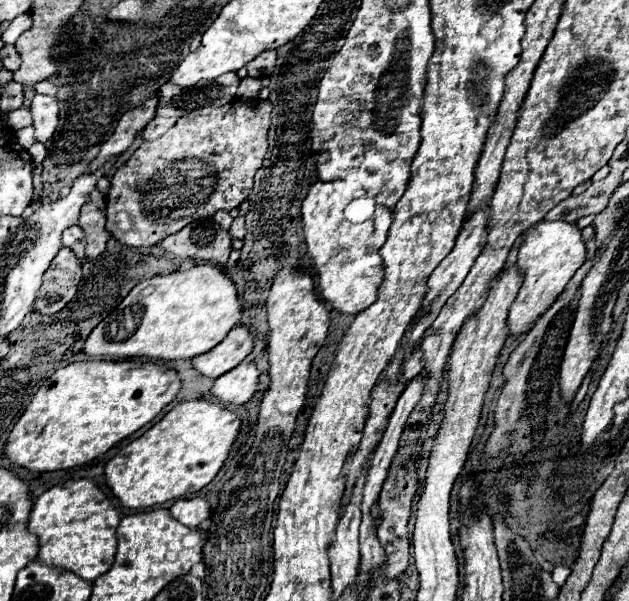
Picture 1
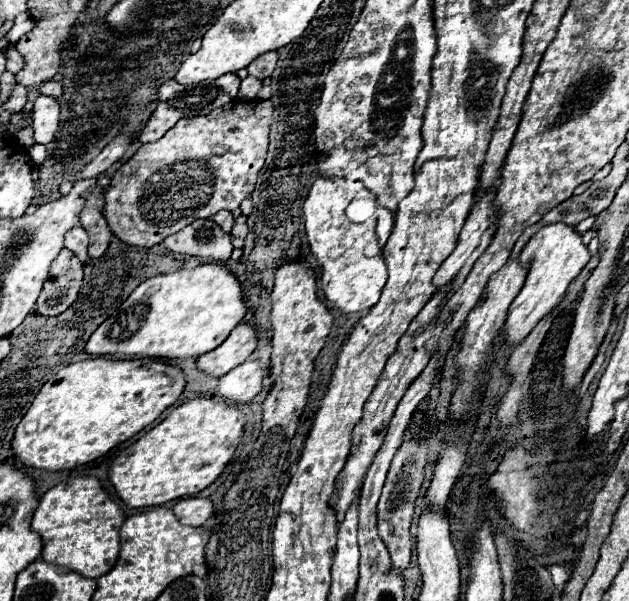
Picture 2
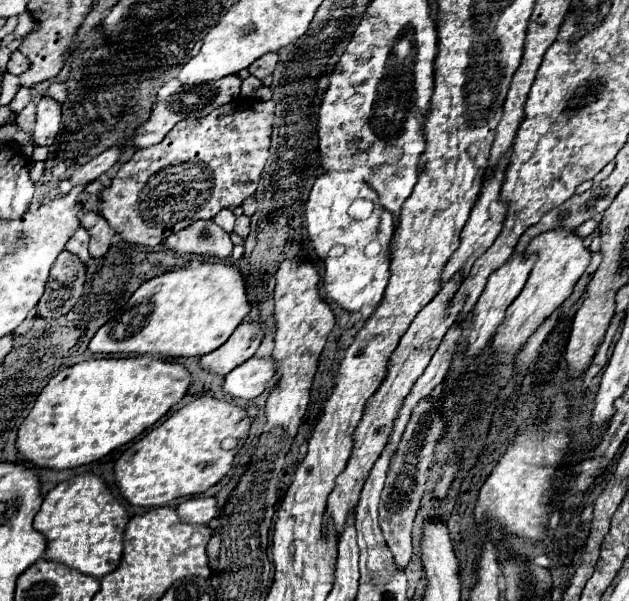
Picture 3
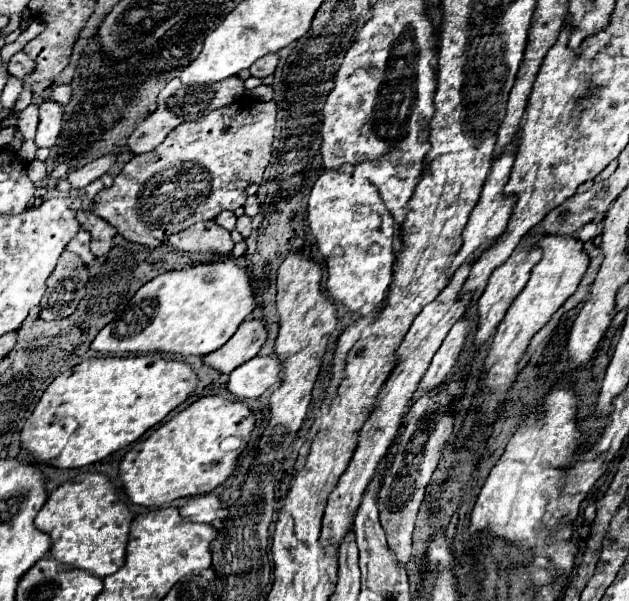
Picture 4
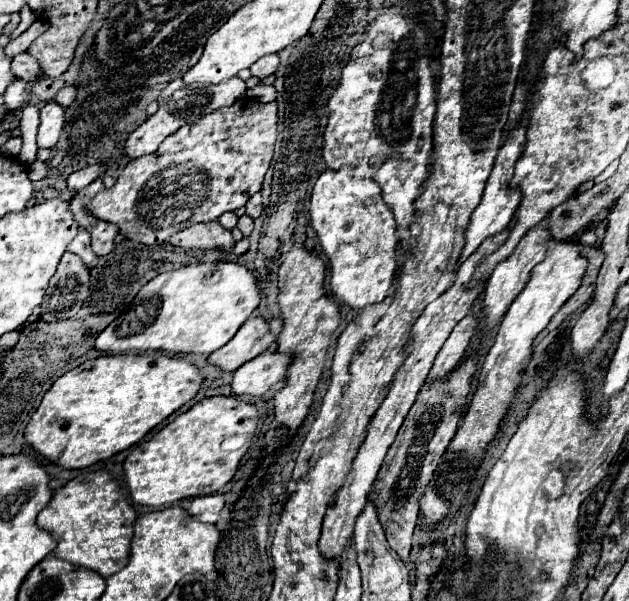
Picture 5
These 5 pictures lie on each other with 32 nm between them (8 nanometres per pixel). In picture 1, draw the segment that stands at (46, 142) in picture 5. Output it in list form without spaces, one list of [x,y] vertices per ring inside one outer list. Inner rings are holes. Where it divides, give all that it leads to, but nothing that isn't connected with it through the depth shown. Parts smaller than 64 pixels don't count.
[[[36,94],[30,102],[30,112],[32,112],[32,118],[34,118],[36,140],[46,142],[58,126],[58,102],[56,102],[56,98]]]

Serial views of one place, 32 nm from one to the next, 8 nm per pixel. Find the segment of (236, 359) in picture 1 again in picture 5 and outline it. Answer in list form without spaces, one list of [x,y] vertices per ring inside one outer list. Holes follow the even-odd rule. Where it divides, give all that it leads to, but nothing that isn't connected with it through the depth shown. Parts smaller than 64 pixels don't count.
[[[252,316],[240,326],[240,330],[228,344],[224,344],[222,348],[218,348],[208,356],[208,362],[224,372],[234,372],[244,362],[262,354],[272,342],[274,338],[270,336],[266,318]]]

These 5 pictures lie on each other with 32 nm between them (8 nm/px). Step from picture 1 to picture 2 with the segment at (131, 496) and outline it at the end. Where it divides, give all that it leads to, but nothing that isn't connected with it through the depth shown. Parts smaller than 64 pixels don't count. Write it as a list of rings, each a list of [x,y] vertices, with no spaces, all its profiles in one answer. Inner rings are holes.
[[[196,398],[176,406],[160,424],[156,424],[152,430],[148,430],[142,438],[138,438],[130,446],[126,446],[112,460],[108,476],[116,494],[130,508],[150,508],[166,504],[170,500],[178,500],[182,496],[202,492],[220,476],[230,458],[233,458],[234,448],[243,437],[244,422],[246,418],[238,408],[226,406],[226,402],[216,398]]]

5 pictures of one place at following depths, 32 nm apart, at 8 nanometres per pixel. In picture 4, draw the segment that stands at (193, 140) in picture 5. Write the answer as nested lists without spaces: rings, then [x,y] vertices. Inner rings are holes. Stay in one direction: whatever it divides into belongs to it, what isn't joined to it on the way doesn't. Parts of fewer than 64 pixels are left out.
[[[242,96],[240,100],[212,110],[198,120],[178,124],[152,152],[132,156],[132,160],[114,178],[114,184],[110,188],[104,188],[94,198],[94,212],[108,224],[112,224],[118,234],[124,236],[124,240],[156,248],[168,236],[200,220],[214,220],[222,210],[236,210],[246,202],[248,196],[256,194],[258,184],[262,182],[262,174],[272,152],[274,122],[274,100],[260,102],[250,96]]]

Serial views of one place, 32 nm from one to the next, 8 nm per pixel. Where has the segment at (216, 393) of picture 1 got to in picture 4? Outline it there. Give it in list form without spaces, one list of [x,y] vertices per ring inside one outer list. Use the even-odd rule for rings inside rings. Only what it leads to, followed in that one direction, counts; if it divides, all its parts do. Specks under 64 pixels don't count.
[[[274,354],[270,356],[254,356],[252,360],[238,366],[232,374],[228,374],[226,390],[240,398],[250,400],[258,398],[280,378],[280,362]]]

